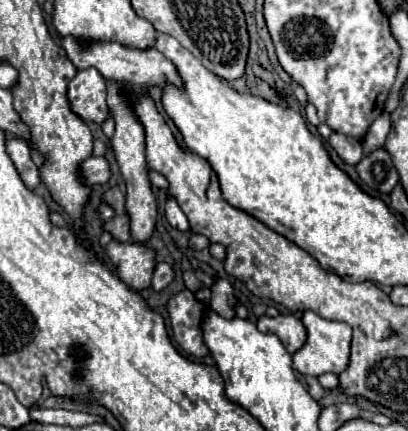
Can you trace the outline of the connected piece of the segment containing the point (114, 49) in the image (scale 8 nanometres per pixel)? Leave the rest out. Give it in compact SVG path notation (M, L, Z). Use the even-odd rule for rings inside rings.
M64 37L62 39L62 47L68 53L68 59L78 67L78 69L88 69L88 67L96 67L102 77L110 83L128 83L128 85L136 85L136 87L164 87L164 85L174 85L178 89L184 89L184 83L176 71L176 67L172 65L172 61L168 61L168 57L164 57L158 49L128 49L120 43L88 43L82 45L72 37Z

